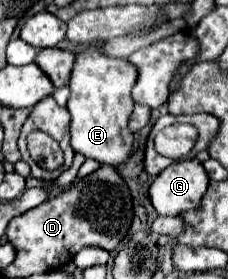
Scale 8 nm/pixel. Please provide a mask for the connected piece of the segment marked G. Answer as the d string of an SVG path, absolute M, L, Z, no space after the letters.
M197 159L175 161L149 185L149 199L159 215L179 215L199 207L209 177Z

